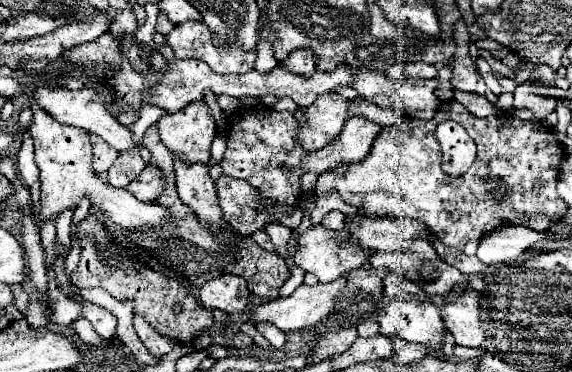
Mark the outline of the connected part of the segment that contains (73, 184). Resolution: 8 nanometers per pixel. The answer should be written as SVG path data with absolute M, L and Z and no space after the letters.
M29 99L29 107L33 111L33 123L31 123L31 137L35 143L35 163L41 171L41 213L39 219L51 219L57 217L63 209L75 207L83 197L91 201L95 209L99 209L105 217L109 217L113 223L129 229L156 229L163 227L169 221L167 207L161 207L159 203L143 203L135 199L133 193L127 189L115 189L103 183L99 177L93 175L91 167L91 143L89 133L83 129L73 129L69 125L63 125L55 121L45 109L37 105L35 99Z

